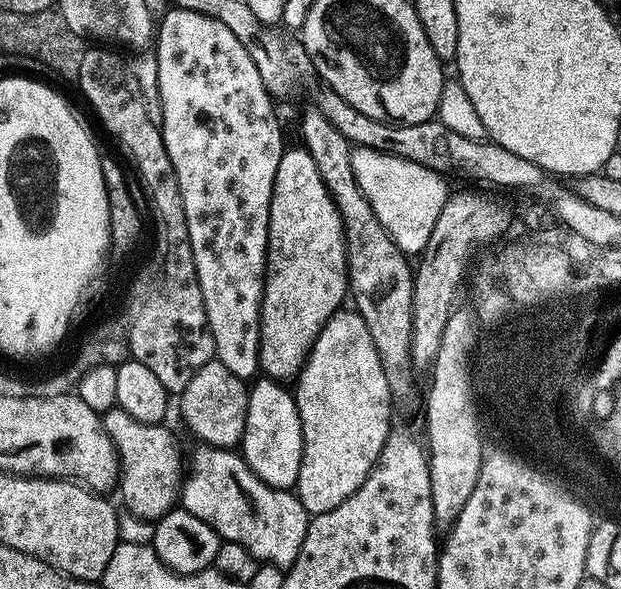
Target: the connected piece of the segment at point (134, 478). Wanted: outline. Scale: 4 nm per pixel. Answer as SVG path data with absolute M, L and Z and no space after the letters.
M119 407L103 414L106 435L116 445L120 459L118 493L124 496L123 508L147 521L159 521L172 512L182 493L182 465L176 437L163 424L147 425Z

